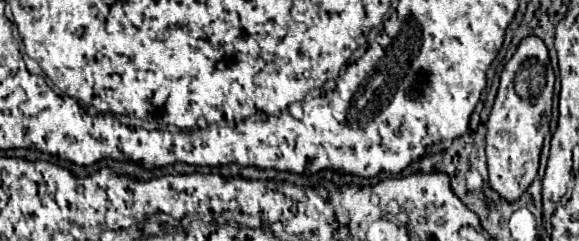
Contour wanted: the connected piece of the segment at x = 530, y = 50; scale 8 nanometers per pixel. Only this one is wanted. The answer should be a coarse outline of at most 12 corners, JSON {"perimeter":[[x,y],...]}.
{"perimeter":[[538,36],[506,62],[486,132],[490,186],[538,174],[554,72]]}

